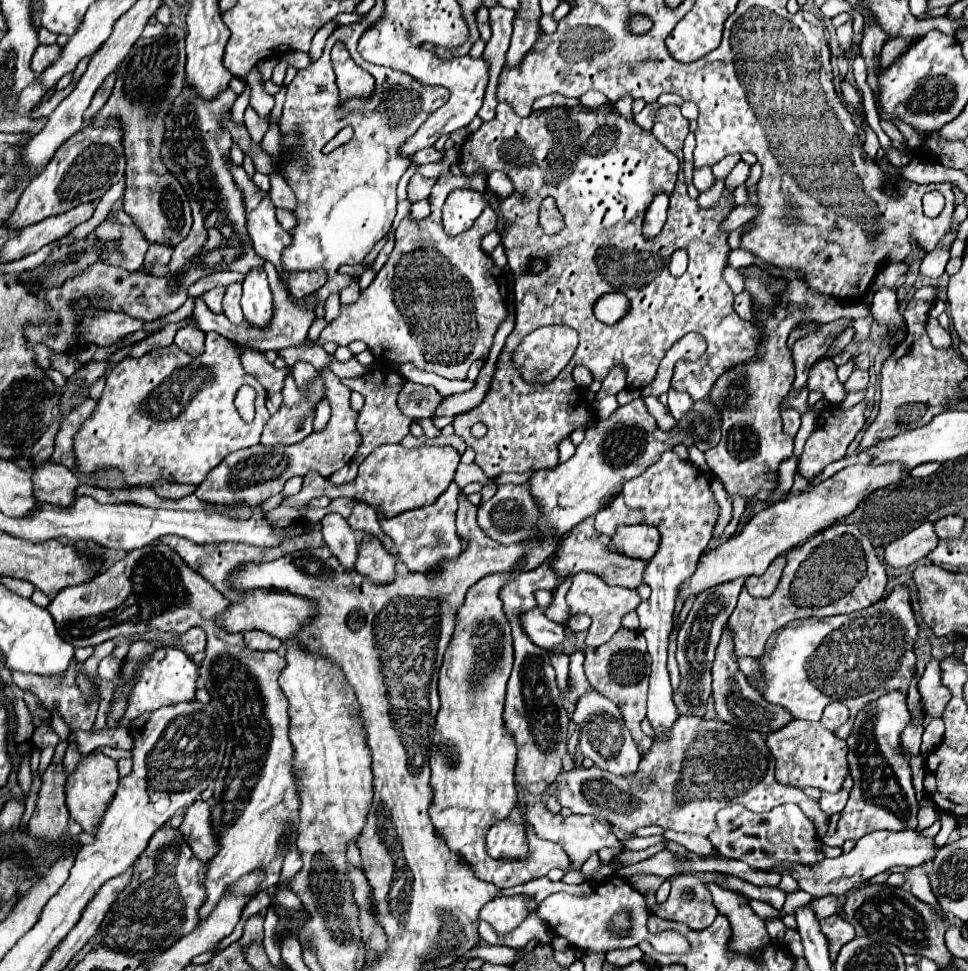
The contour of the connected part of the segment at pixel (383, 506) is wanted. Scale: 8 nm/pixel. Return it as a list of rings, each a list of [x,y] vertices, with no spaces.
[[[384,444],[362,460],[358,478],[350,482],[350,486],[330,486],[328,478],[312,470],[306,474],[302,490],[296,496],[284,498],[282,504],[290,508],[300,508],[318,496],[328,496],[328,498],[350,496],[374,508],[378,506],[386,516],[394,516],[404,510],[420,508],[424,504],[434,502],[454,480],[458,464],[460,464],[460,452],[454,446],[420,446],[414,450],[404,450],[400,444]]]

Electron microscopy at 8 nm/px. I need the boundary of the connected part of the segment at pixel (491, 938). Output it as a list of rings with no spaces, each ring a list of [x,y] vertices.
[[[480,920],[478,931],[480,936],[488,942],[488,944],[500,944],[498,942],[498,936],[496,936],[496,932],[492,930],[492,926],[488,924],[488,922],[484,922],[484,920]]]

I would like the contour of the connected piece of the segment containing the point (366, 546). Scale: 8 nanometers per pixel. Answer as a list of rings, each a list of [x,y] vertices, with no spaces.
[[[370,534],[364,536],[364,540],[358,546],[358,556],[356,556],[356,570],[360,574],[366,574],[372,578],[372,582],[390,582],[394,578],[394,564],[396,556],[388,554],[382,546],[382,542]]]

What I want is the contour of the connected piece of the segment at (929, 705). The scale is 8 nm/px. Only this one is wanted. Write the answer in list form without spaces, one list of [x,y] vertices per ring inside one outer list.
[[[932,658],[926,664],[924,676],[918,682],[918,690],[920,690],[924,712],[926,712],[922,726],[926,728],[934,718],[942,718],[942,712],[952,698],[952,692],[940,682],[940,662],[938,660]]]

